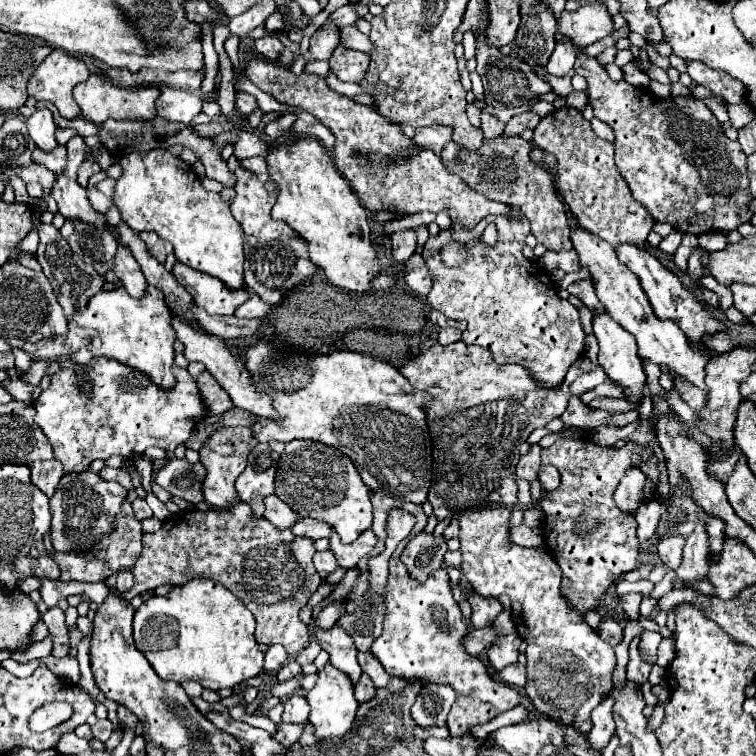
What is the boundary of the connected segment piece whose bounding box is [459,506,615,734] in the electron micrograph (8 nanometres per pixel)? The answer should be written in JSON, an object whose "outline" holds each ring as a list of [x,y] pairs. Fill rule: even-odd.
{"outline":[[[505,506],[485,508],[479,512],[469,512],[461,516],[459,542],[463,564],[461,572],[467,582],[473,586],[473,592],[481,596],[501,596],[507,594],[513,606],[513,622],[519,636],[527,642],[527,696],[533,700],[535,708],[563,724],[577,726],[579,732],[587,734],[591,728],[589,714],[591,710],[613,690],[613,670],[615,670],[615,652],[613,646],[605,644],[597,632],[585,622],[581,612],[577,612],[565,596],[561,596],[561,568],[555,564],[553,556],[543,548],[523,548],[511,542],[511,510]]]}

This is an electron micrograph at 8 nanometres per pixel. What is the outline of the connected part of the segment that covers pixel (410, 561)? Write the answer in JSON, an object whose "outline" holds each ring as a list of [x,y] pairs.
{"outline":[[[417,534],[401,554],[401,562],[409,570],[409,578],[415,582],[425,582],[435,570],[443,568],[443,556],[447,544],[443,536],[435,538],[433,534]]]}

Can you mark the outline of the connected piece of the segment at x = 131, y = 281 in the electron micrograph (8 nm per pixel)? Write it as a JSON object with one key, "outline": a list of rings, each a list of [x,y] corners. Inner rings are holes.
{"outline":[[[119,246],[119,250],[117,250],[117,266],[113,268],[113,272],[123,282],[129,296],[133,296],[133,298],[143,298],[145,296],[147,280],[145,280],[143,272],[141,272],[141,266],[133,258],[133,254],[129,252],[129,248]]]}

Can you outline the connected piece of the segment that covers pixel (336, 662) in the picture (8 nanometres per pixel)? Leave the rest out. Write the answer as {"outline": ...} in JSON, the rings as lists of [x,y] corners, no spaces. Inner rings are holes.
{"outline":[[[333,626],[331,630],[317,628],[315,638],[319,640],[321,648],[329,652],[331,664],[343,674],[347,674],[353,684],[357,684],[363,670],[357,664],[357,648],[353,644],[353,638],[341,626]]]}

